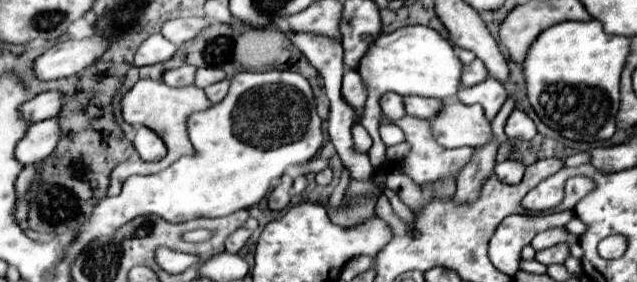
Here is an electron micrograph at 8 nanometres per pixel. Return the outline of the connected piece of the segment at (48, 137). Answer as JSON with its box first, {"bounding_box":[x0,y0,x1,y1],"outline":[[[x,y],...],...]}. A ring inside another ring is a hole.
{"bounding_box":[17,117,61,165],"outline":[[[51,117],[39,123],[33,123],[27,131],[27,137],[17,145],[17,159],[27,165],[35,161],[43,161],[49,157],[61,139],[59,117]]]}

